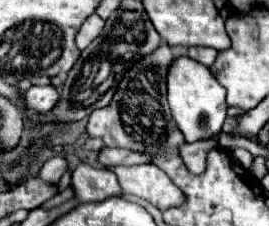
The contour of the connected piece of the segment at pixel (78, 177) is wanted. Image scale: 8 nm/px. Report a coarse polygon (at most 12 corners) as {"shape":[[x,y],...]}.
{"shape":[[78,164],[72,186],[80,202],[122,196],[106,168]]}

